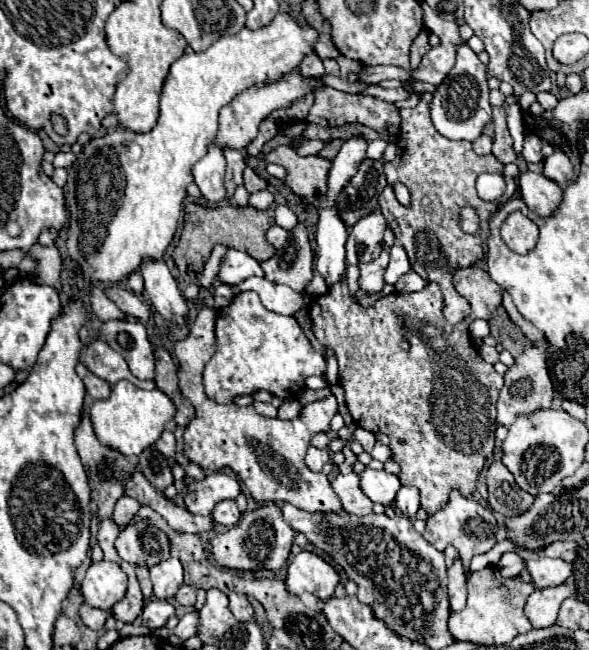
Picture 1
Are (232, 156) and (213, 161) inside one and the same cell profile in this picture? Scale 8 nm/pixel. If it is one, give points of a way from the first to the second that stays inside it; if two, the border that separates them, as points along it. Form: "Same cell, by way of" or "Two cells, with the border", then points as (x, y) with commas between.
Two cells, with the border (223, 150), (226, 161), (224, 186), (228, 195), (228, 199)

